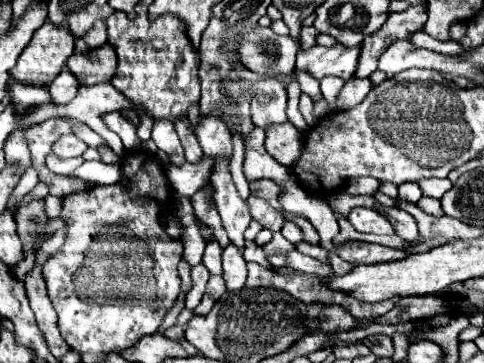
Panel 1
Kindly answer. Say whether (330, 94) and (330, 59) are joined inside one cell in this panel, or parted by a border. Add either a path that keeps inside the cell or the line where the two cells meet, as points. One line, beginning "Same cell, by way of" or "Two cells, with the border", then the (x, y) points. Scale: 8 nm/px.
Two cells, with the border (320, 80), (328, 76), (335, 76), (343, 79), (344, 82)

